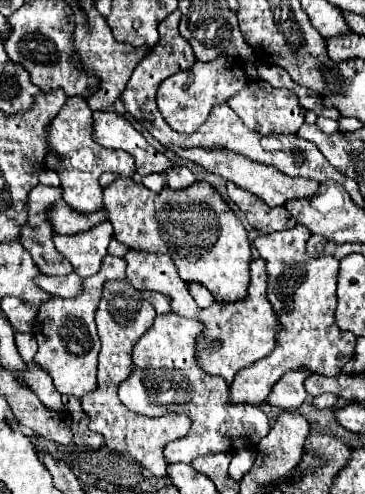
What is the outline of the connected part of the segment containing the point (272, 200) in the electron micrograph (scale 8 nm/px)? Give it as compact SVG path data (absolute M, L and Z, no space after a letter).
M168 146L170 150L174 150L178 156L182 158L188 158L200 166L204 166L206 170L226 178L226 180L232 180L234 184L238 184L240 188L244 190L250 190L252 194L256 194L258 198L262 198L268 206L282 206L286 200L292 200L292 198L302 198L302 196L314 196L320 188L320 182L316 180L302 180L302 178L290 178L282 172L278 172L274 166L266 166L266 164L258 164L258 162L252 162L244 156L238 156L238 154L232 154L232 152L226 152L224 148L178 148L178 146Z

